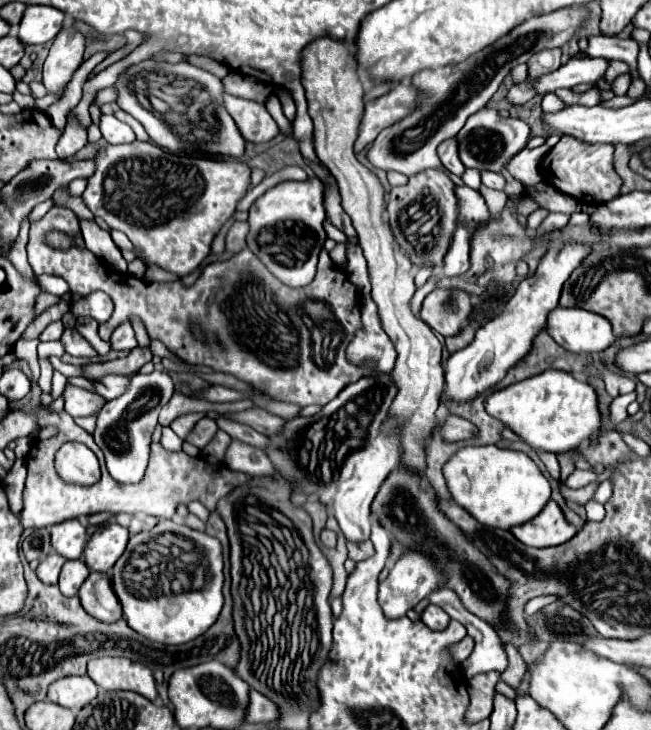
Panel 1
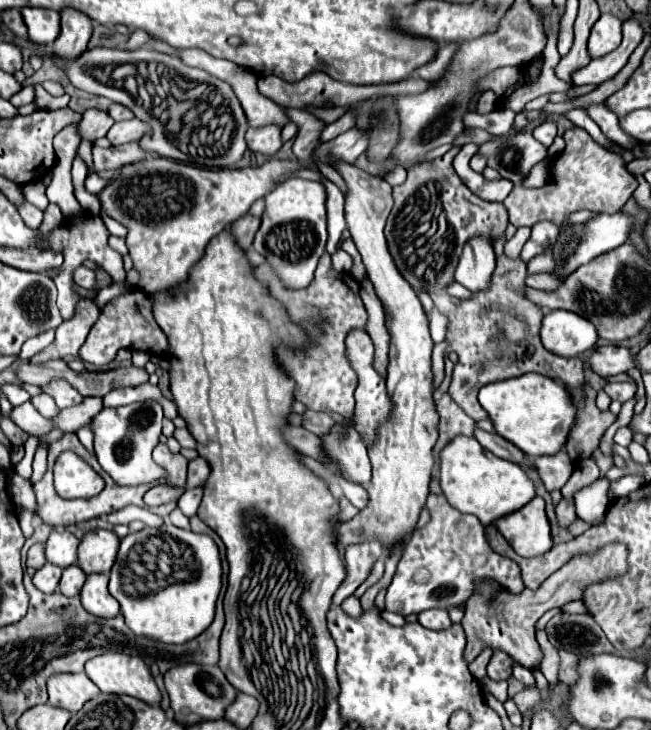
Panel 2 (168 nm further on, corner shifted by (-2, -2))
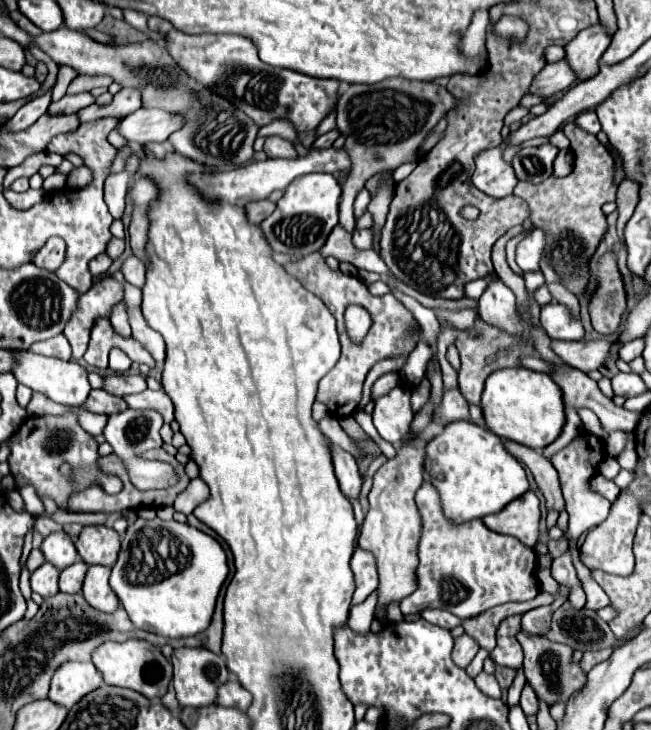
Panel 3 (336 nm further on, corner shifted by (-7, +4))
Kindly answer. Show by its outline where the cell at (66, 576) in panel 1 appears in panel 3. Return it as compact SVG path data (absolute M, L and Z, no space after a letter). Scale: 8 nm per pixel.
M76 561L72 563L70 567L66 567L62 573L60 573L60 591L62 593L80 593L82 589L82 583L84 583L84 575L88 571L88 565L84 561Z

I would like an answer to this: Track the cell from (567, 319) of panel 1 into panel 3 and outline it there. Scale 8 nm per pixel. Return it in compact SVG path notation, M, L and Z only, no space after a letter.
M548 303L542 307L540 325L550 339L580 341L584 339L584 327L580 319L574 319L568 309L560 303Z

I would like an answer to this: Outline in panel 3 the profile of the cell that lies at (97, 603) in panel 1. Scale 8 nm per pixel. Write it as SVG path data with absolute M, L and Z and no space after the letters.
M92 565L86 573L86 579L84 579L84 599L96 607L98 611L104 611L104 613L110 613L110 611L116 611L120 601L116 599L116 593L110 589L108 585L108 577L110 577L110 569L108 567L102 567L102 565Z

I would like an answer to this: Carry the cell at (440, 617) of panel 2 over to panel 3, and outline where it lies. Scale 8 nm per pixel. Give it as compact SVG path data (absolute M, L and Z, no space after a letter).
M426 609L420 615L428 623L438 625L438 627L444 627L444 629L454 629L454 627L458 627L462 623L456 615L452 615L450 611L444 611L444 609Z

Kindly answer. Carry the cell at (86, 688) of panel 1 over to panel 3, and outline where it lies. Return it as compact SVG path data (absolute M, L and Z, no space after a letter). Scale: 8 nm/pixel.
M78 661L64 663L56 669L52 677L48 699L70 709L84 695L98 689L100 685L102 685L102 675L92 663L78 663Z

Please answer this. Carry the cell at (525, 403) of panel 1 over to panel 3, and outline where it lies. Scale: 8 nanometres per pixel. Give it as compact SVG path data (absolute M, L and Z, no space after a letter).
M524 367L500 369L486 379L482 393L482 413L486 427L500 439L516 441L530 449L544 449L550 445L564 427L564 403L562 391L548 373L530 371Z

